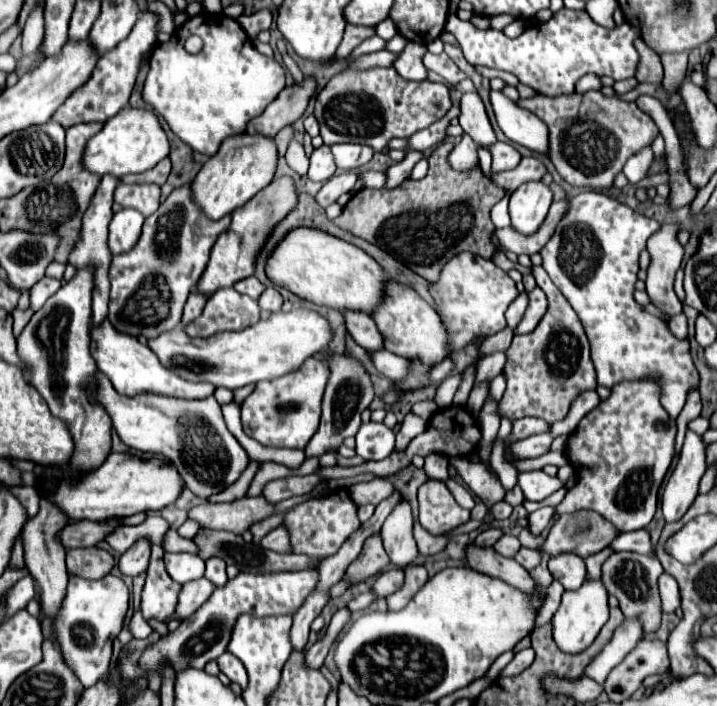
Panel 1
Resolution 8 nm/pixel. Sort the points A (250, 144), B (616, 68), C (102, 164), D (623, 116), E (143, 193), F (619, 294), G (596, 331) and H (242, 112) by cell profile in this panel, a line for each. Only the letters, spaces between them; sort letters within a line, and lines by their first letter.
A
B
C
D
E
F G
H

